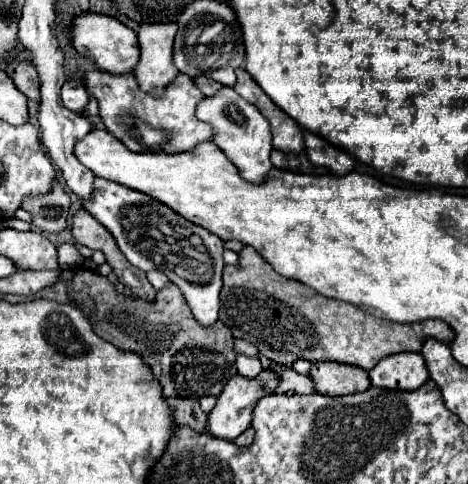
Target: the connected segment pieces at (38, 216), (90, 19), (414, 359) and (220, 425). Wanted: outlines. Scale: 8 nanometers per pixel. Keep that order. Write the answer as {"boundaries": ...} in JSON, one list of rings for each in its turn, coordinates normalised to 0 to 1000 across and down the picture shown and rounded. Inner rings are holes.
{"boundaries":[[[[115,370],[111,395],[103,395],[103,403],[51,411],[47,432],[73,448],[73,469],[81,469],[85,477],[128,481],[145,465],[150,407],[128,382],[128,374]]],[[[179,27],[171,35],[158,35],[154,52],[158,52],[158,76],[154,76],[158,101],[175,118],[197,126],[201,138],[231,147],[239,155],[269,155],[286,147],[291,130],[299,126],[299,101],[295,101],[299,93],[291,68],[278,56],[261,52],[244,35],[209,31],[209,27]]],[[[846,729],[821,738],[786,775],[799,800],[859,808],[885,808],[919,783],[915,754],[897,729]]],[[[560,762],[547,783],[530,783],[521,775],[500,775],[479,795],[479,808],[466,820],[462,841],[444,857],[444,895],[453,895],[457,903],[500,911],[509,899],[517,899],[534,882],[538,853],[543,853],[543,841],[547,841],[551,824],[560,824],[568,816],[581,816],[594,795],[598,795],[598,775],[590,775],[590,767],[577,767],[577,762]]]]}

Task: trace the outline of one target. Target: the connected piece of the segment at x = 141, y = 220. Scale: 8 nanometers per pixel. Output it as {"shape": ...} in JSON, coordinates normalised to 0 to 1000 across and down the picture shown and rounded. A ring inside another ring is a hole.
{"shape":[[[205,366],[197,411],[179,411],[175,428],[218,461],[248,494],[269,535],[299,560],[338,556],[363,572],[372,589],[393,605],[419,663],[427,671],[453,671],[466,659],[474,560],[479,560],[479,502],[436,469],[410,465],[402,452],[368,436],[359,424],[282,395],[256,378]]]}

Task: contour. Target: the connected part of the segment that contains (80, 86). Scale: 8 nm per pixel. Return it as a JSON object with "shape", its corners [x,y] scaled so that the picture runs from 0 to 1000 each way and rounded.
{"shape":[[[141,167],[132,180],[132,213],[158,233],[175,233],[188,217],[188,188],[175,167]]]}

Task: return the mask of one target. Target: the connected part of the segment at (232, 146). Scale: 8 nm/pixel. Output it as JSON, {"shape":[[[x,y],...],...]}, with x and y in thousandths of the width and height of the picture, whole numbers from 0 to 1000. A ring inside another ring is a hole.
{"shape":[[[496,180],[474,184],[457,200],[440,200],[419,221],[419,242],[444,254],[457,267],[457,295],[487,320],[487,329],[513,349],[513,362],[538,378],[560,378],[581,353],[577,312],[581,312],[581,275],[568,242],[521,200],[513,200]]]}

